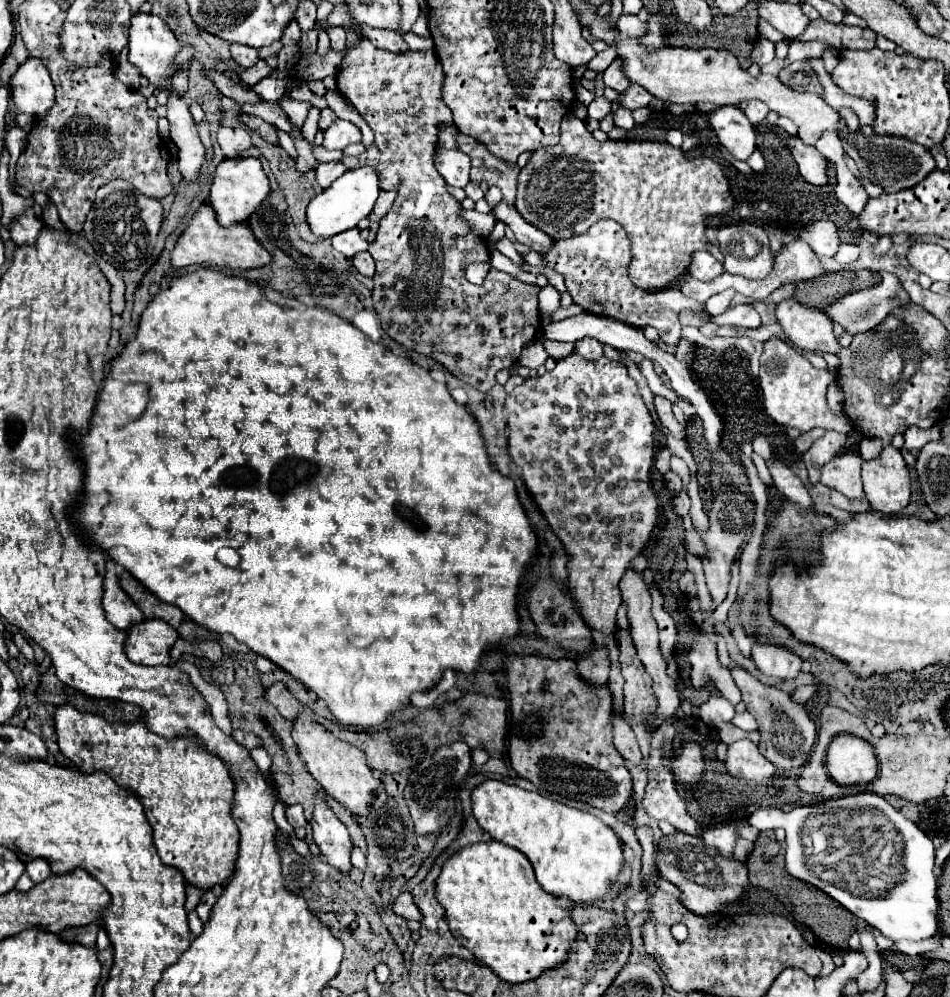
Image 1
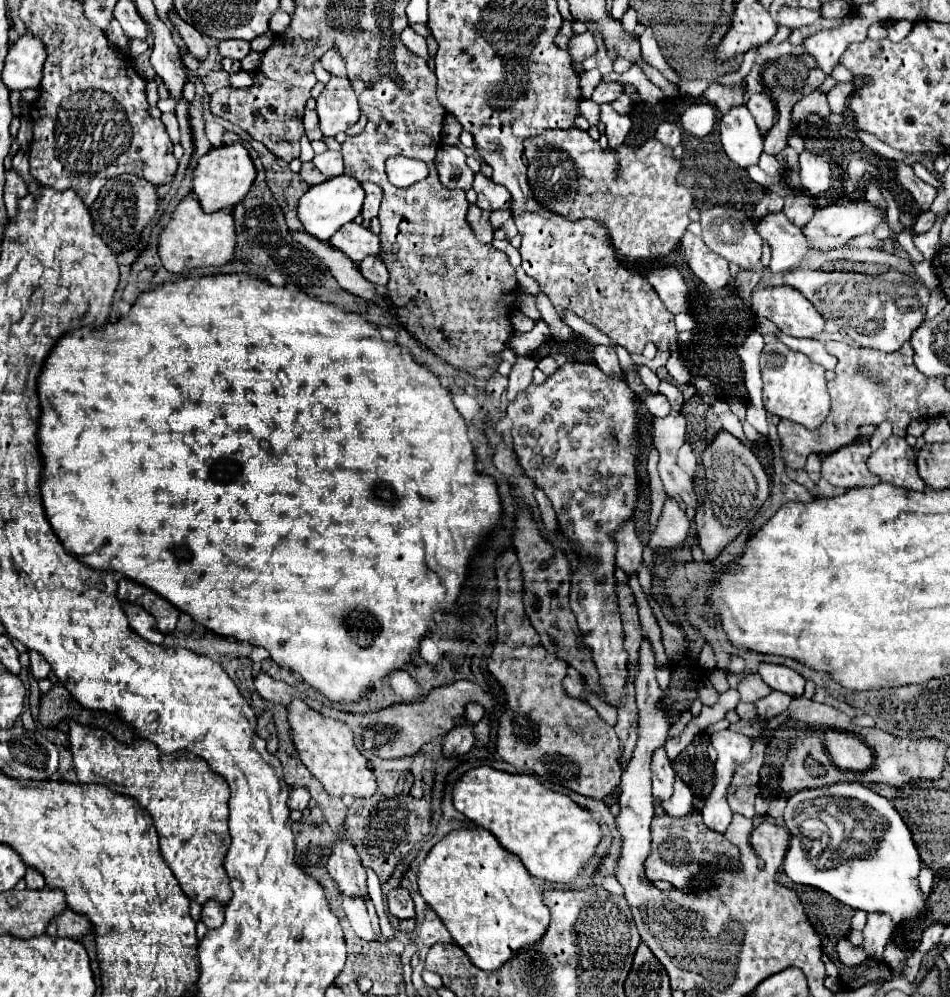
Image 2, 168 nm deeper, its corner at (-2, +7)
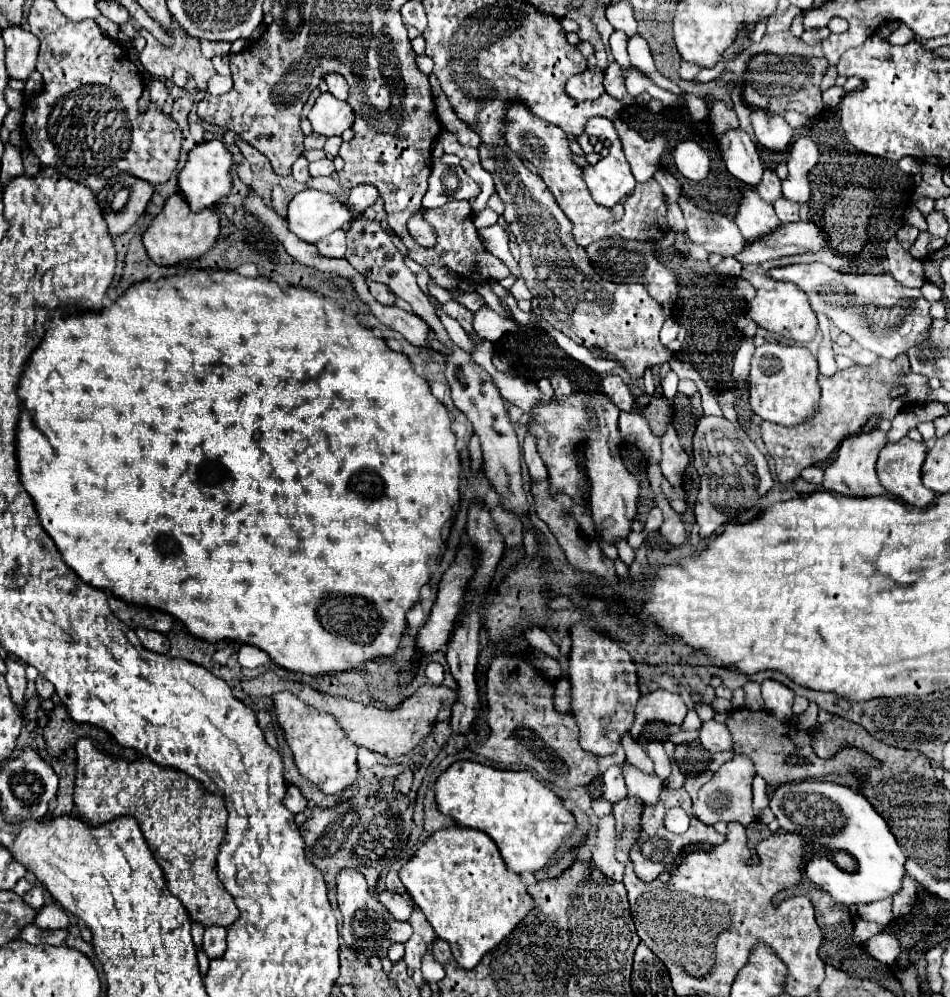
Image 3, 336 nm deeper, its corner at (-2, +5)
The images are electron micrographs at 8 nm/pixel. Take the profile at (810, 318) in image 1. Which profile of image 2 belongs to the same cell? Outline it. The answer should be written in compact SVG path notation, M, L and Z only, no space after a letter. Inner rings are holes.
M785 284L753 292L751 310L795 338L813 338L825 326L823 316L813 308L813 304L805 300L801 292Z

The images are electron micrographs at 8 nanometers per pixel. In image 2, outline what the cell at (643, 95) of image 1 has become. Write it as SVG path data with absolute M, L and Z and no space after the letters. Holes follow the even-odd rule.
M599 82L589 98L593 102L597 102L597 104L605 104L605 102L613 102L621 92L623 92L623 84L617 84L617 82Z

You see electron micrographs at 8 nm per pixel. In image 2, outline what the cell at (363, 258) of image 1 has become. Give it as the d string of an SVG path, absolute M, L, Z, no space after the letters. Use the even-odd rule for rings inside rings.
M367 256L367 258L359 264L359 270L361 270L361 274L363 274L369 282L373 282L373 284L387 286L387 282L389 282L389 272L387 272L385 264L383 264L379 258L375 258L375 256Z

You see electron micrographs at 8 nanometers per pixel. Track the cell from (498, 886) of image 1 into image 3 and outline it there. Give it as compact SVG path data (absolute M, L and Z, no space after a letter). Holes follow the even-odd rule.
M453 826L449 830L435 832L401 868L399 878L413 902L427 916L435 934L451 944L455 960L465 970L473 970L481 958L499 946L499 942L503 942L521 924L529 910L533 910L533 898L527 894L527 886L521 882L519 874L507 870L507 864L503 862L495 842L485 832L475 828Z

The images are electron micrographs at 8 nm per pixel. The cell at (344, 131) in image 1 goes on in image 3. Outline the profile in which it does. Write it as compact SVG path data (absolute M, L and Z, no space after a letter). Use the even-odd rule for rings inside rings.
M323 92L309 112L309 122L313 132L323 136L341 136L355 122L355 112L349 102L335 98L329 92Z

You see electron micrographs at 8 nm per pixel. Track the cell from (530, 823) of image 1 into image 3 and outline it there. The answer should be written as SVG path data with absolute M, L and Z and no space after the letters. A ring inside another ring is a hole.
M455 762L435 784L437 806L457 824L489 834L509 866L509 870L543 872L559 846L577 828L575 816L563 806L561 798L533 778L529 770L497 770L479 762Z

